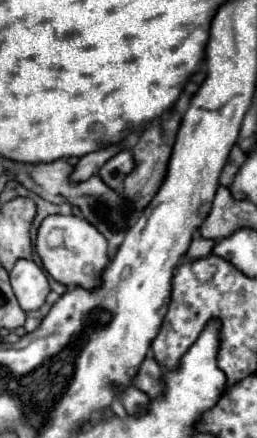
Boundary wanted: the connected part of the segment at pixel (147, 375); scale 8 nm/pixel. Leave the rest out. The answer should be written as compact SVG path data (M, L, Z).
M149 352L149 354L145 356L145 360L141 362L139 372L137 372L135 378L133 378L133 386L139 388L139 390L143 390L147 396L155 398L155 396L159 396L159 392L161 392L161 382L159 382L161 374L163 374L163 368L155 362L153 354Z

